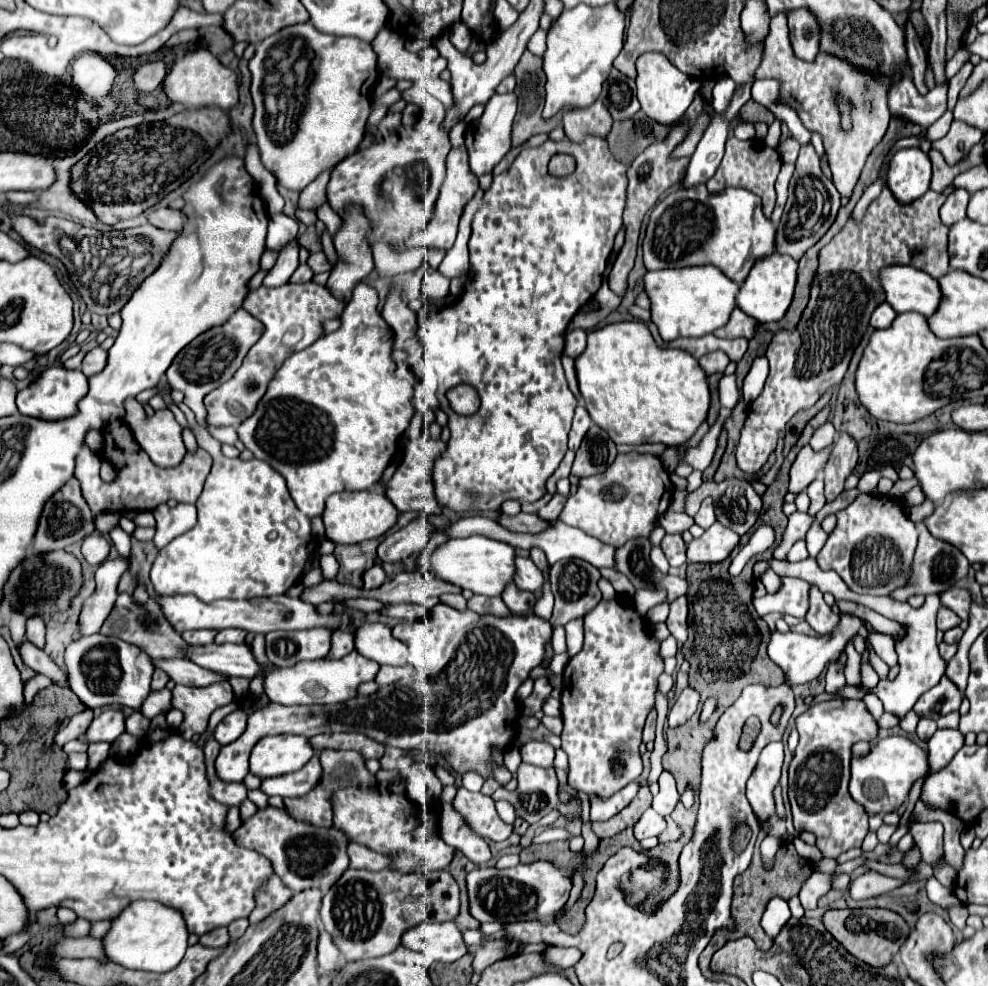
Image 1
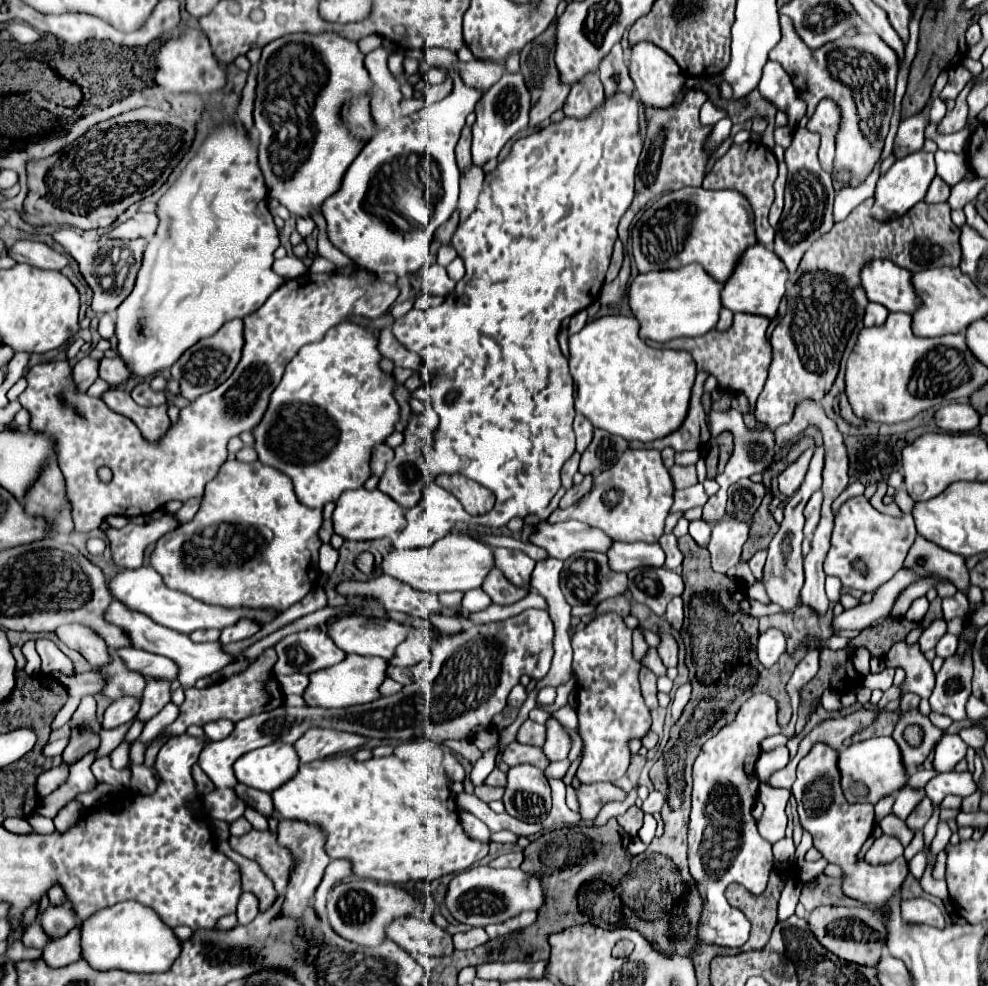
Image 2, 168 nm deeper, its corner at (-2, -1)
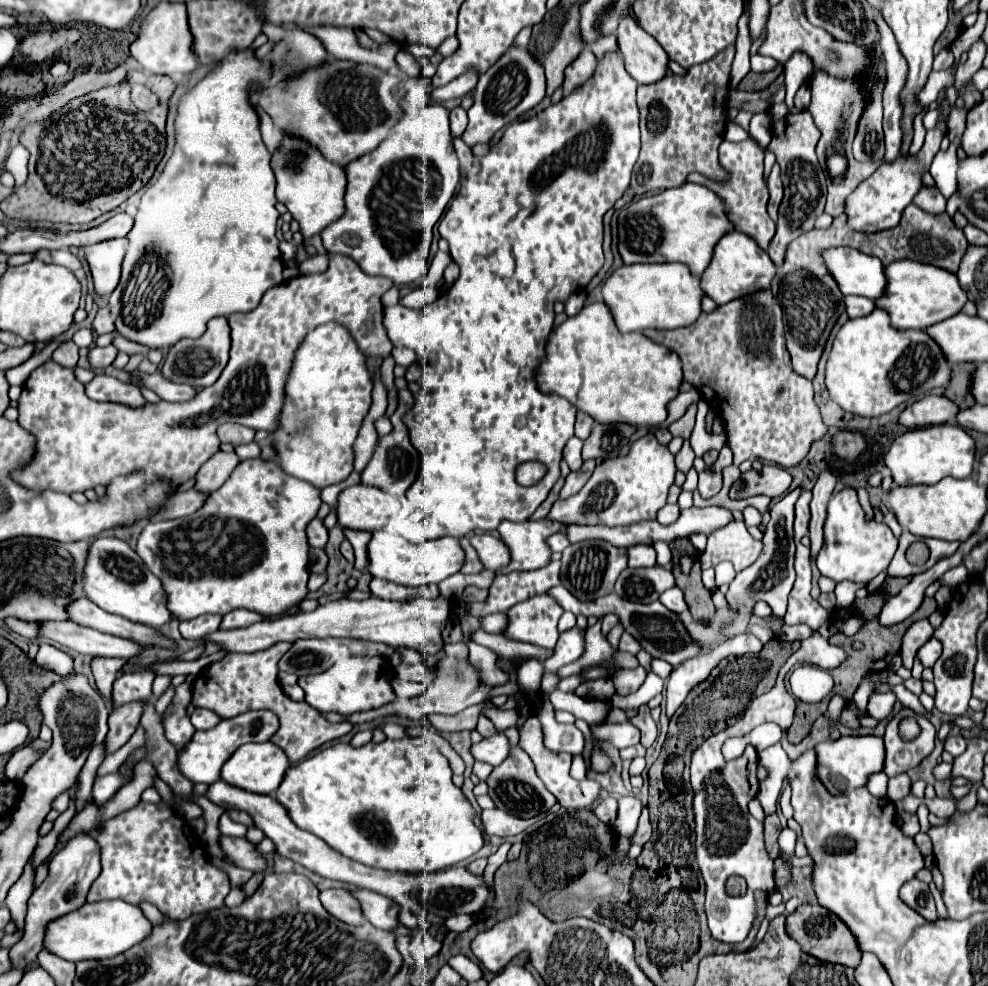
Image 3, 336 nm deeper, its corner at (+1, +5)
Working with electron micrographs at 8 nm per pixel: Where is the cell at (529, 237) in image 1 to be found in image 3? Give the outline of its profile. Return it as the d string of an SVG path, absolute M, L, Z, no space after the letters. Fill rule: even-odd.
M608 54L604 60L598 60L596 72L592 78L586 80L580 88L574 88L568 96L564 96L558 104L550 104L546 110L540 114L514 122L504 130L504 136L500 138L498 144L490 146L490 150L482 156L474 156L466 178L460 182L460 190L456 198L452 200L448 212L438 224L438 232L442 238L448 240L450 244L450 256L452 260L460 266L460 276L452 284L448 292L444 292L436 302L412 310L406 306L390 306L384 308L384 328L388 332L388 338L394 346L406 346L412 348L418 356L418 362L422 366L422 378L420 378L420 392L416 394L414 406L406 412L402 418L412 444L420 450L420 476L418 480L410 486L406 492L408 500L414 504L414 514L412 514L412 532L408 536L410 542L426 542L426 540L436 540L442 536L452 536L452 538L462 538L468 532L476 530L496 530L502 520L512 520L512 522L522 522L532 516L532 512L544 502L548 496L550 488L556 484L560 478L560 460L562 460L562 448L568 442L568 438L574 436L574 420L576 420L576 408L562 396L548 396L538 390L536 384L536 368L544 356L544 344L548 338L548 332L552 330L554 324L554 302L556 300L566 300L570 294L584 290L586 284L594 278L594 274L602 268L604 264L604 254L602 254L602 216L608 212L608 208L614 206L614 202L624 194L624 190L630 184L630 174L632 168L638 160L640 152L640 130L638 130L638 106L636 106L636 88L638 82L624 70L624 62L618 54ZM528 460L538 460L546 466L546 476L532 484L532 486L518 486L516 482L516 466Z

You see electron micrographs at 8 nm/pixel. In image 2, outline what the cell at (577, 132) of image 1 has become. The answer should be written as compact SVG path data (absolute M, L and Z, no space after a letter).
M589 74L583 78L583 82L575 84L567 96L567 102L563 106L565 116L571 118L587 118L587 114L591 114L595 108L603 106L605 102L605 94L603 94L603 86L597 78L597 74Z

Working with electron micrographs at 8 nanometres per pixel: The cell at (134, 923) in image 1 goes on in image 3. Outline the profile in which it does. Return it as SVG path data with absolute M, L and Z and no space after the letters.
M102 900L92 904L86 902L76 912L70 912L68 916L60 916L48 922L44 934L44 950L70 962L104 960L126 952L134 944L148 938L150 932L152 932L150 920L134 904L128 904L124 900Z

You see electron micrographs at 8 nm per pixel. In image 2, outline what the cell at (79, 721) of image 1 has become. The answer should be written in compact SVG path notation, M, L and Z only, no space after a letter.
M61 738L61 740L49 742L49 744L43 748L43 754L45 754L45 756L57 756L57 754L63 754L67 742L69 742L69 738Z

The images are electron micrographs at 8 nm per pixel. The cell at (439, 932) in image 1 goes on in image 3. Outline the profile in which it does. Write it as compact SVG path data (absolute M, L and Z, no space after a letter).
M364 888L350 890L350 892L352 892L352 896L356 896L360 900L364 918L372 926L376 926L380 930L394 930L396 926L400 926L400 922L398 922L400 906L396 906L396 902L392 902L390 898L376 894L372 890L364 890Z

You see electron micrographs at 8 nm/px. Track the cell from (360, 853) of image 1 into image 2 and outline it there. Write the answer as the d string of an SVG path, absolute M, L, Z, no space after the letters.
M345 858L331 860L331 864L325 870L323 882L321 882L321 886L317 888L317 894L315 894L315 912L317 912L317 916L321 920L327 920L327 916L325 916L325 902L327 902L327 896L329 896L331 888L339 880L343 880L347 876L353 876L353 864L351 864L351 860L345 860Z

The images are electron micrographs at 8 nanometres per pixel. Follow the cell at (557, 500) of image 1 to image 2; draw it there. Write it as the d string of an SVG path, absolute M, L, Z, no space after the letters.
M585 476L585 480L583 480L579 486L573 486L573 488L569 488L569 490L565 492L565 496L563 496L561 502L559 502L559 508L567 508L567 506L575 504L585 492L589 492L589 488L591 488L591 476Z

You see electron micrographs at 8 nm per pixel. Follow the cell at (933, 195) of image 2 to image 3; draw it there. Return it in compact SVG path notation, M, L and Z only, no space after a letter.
M922 188L914 196L914 204L928 214L942 214L946 210L946 198L934 188Z

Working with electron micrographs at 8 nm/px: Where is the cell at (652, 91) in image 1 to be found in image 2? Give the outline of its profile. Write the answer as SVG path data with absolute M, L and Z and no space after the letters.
M641 42L637 46L633 46L631 50L631 64L629 64L629 72L631 78L635 82L637 88L637 96L639 100L647 106L647 108L667 108L673 106L685 88L685 80L687 76L683 74L683 70L677 66L677 62L659 46L651 44L651 42Z

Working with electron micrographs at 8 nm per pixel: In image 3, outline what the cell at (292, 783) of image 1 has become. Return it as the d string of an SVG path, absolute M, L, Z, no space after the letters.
M418 736L418 738L402 738L402 740L384 740L380 744L374 744L374 742L368 742L360 748L354 748L352 744L334 744L334 746L328 746L324 750L320 750L318 754L314 756L308 756L306 760L300 760L298 764L290 766L280 788L276 790L276 800L288 810L288 816L292 818L292 822L302 828L302 830L308 830L310 834L322 838L330 848L334 848L336 852L340 852L342 856L350 858L350 860L356 860L360 864L366 864L366 866L372 866L372 868L382 868L382 870L400 870L400 872L438 872L438 870L444 870L444 868L450 868L458 862L464 862L466 858L474 856L480 848L482 848L482 832L480 828L474 824L474 808L472 804L466 800L466 796L462 794L460 788L454 786L452 782L452 770L448 766L448 760L438 752L438 748L434 746L434 742L430 740L430 736Z

